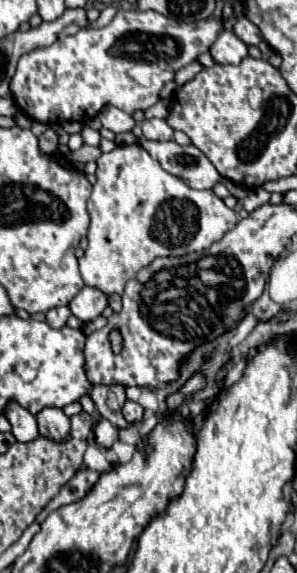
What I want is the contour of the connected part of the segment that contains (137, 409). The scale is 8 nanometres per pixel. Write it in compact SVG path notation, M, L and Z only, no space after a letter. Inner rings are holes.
M126 401L122 413L126 415L128 423L140 423L142 417L144 417L144 409L138 403L134 403L134 401Z

